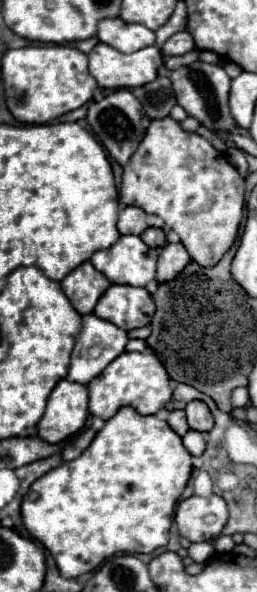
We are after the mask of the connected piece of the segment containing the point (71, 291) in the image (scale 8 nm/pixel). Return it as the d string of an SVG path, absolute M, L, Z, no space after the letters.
M89 261L81 263L61 281L67 299L81 315L93 313L95 303L99 301L103 291L107 291L109 285L111 281L103 273L99 273Z

